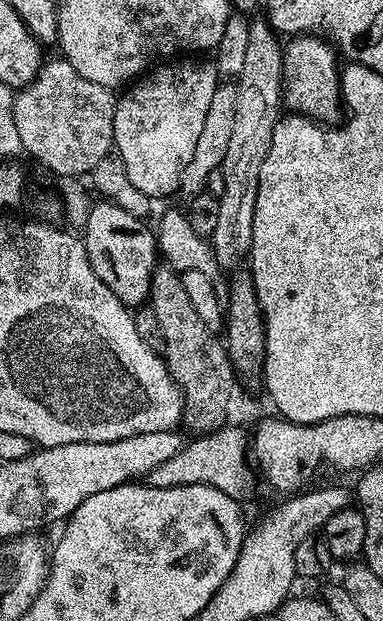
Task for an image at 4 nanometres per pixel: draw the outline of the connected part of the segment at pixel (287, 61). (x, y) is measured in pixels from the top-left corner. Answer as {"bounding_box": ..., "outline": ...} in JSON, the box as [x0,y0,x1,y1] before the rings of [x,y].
{"bounding_box":[282,35,342,123],"outline":[[[296,35],[283,46],[284,79],[282,101],[293,114],[311,117],[321,123],[336,123],[341,120],[342,69],[336,66],[338,53],[327,40],[315,35]]]}

